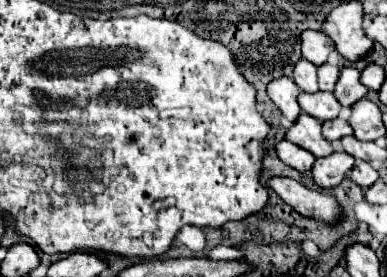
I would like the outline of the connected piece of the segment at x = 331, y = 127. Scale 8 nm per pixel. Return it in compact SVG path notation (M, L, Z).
M335 118L335 120L329 120L323 124L323 136L329 140L329 142L335 142L335 140L341 140L343 136L351 136L353 134L353 128L347 120L343 118Z

